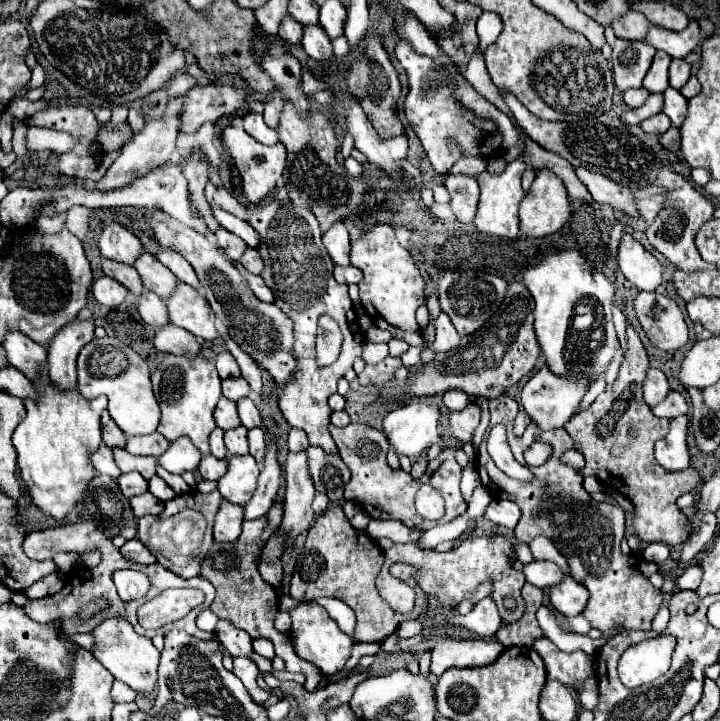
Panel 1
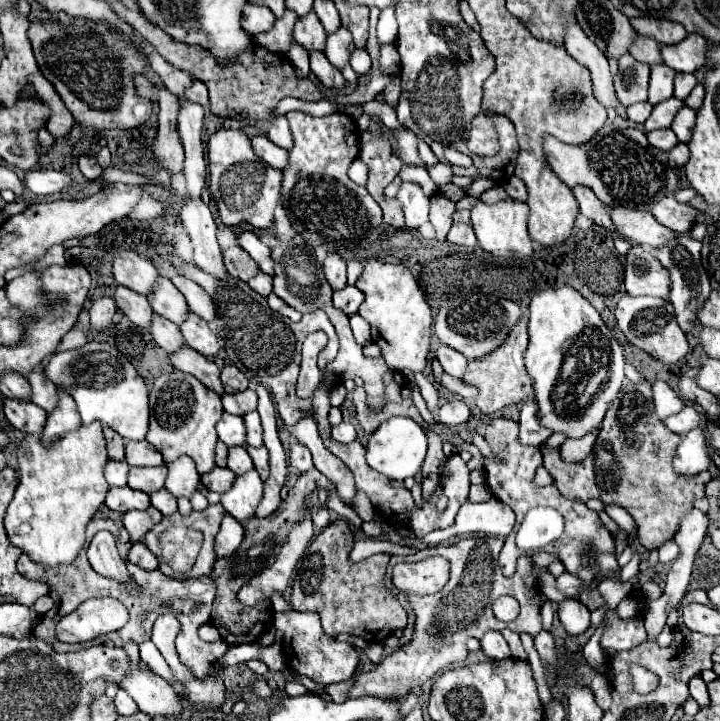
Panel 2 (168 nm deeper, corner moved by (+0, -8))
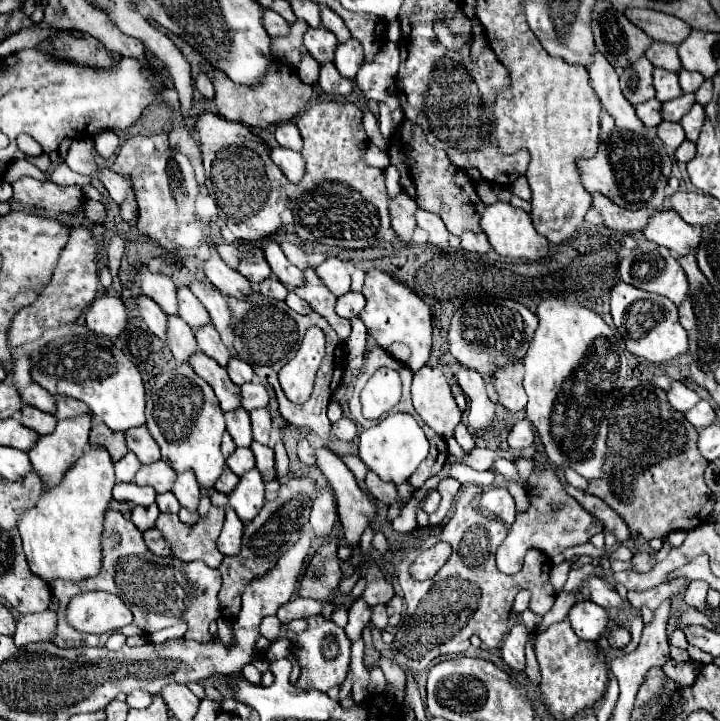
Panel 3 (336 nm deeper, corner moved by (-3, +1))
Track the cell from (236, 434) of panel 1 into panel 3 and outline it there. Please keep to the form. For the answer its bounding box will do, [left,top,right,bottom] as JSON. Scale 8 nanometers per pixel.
[227,447,255,475]

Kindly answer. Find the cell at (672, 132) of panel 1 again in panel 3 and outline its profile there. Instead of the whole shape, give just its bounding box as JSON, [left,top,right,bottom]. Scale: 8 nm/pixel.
[675,141,695,163]

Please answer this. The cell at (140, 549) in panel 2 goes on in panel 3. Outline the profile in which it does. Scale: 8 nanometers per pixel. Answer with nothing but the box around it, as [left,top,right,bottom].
[143,529,171,557]

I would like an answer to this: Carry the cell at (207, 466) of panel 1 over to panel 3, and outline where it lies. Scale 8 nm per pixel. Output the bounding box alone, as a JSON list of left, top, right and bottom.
[215,467,239,493]

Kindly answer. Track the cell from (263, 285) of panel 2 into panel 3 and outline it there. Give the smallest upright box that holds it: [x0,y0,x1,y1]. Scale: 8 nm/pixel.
[259,275,287,301]

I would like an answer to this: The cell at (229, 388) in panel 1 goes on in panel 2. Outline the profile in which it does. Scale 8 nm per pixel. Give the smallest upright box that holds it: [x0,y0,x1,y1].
[222,390,258,416]

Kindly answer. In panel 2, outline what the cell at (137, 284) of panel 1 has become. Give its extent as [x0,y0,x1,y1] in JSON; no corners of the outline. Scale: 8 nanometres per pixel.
[116,286,152,328]

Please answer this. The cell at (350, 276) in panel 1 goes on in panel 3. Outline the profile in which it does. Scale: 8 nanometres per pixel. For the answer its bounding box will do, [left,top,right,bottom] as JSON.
[337,291,365,319]

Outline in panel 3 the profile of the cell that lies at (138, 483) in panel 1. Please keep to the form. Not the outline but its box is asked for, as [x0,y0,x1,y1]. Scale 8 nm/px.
[113,483,155,505]

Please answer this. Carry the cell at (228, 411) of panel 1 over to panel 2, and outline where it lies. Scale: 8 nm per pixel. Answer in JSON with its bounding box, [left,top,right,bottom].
[216,414,246,446]

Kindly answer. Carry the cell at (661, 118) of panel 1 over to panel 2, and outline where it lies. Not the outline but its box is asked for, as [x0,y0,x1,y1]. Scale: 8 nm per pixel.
[646,128,678,152]

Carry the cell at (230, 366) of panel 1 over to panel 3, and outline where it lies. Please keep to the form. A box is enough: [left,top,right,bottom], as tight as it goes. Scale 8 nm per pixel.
[227,357,253,385]

